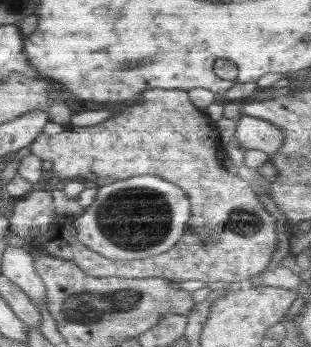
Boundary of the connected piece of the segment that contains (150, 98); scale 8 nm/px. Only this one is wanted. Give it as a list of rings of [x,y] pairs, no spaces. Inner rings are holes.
[[[151,89],[151,91],[145,91],[145,101],[143,103],[127,106],[125,109],[123,109],[123,107],[121,107],[121,109],[116,108],[114,112],[115,116],[113,116],[113,118],[109,118],[106,121],[97,123],[93,126],[77,127],[68,124],[65,126],[63,132],[59,134],[47,136],[41,133],[39,137],[36,137],[33,140],[33,143],[28,145],[29,151],[31,154],[35,155],[35,157],[41,159],[45,164],[48,164],[51,161],[53,162],[53,164],[48,166],[55,181],[65,182],[68,179],[81,177],[83,180],[96,181],[100,186],[103,186],[111,185],[111,182],[123,181],[137,175],[153,175],[160,176],[166,181],[173,182],[183,192],[186,193],[190,200],[190,206],[193,207],[193,213],[190,213],[191,219],[187,221],[179,242],[177,242],[177,244],[175,244],[171,250],[149,259],[132,261],[109,260],[89,250],[89,248],[85,247],[85,245],[81,244],[81,242],[77,240],[77,238],[74,236],[75,224],[73,224],[73,218],[56,216],[56,221],[53,222],[51,226],[49,226],[49,230],[47,230],[46,233],[38,233],[38,235],[32,237],[32,239],[29,241],[29,247],[41,252],[44,251],[49,256],[55,258],[69,260],[77,264],[87,275],[90,275],[91,277],[103,278],[115,276],[125,277],[127,279],[148,279],[149,277],[163,277],[165,279],[172,280],[173,282],[183,282],[192,279],[197,281],[206,281],[210,287],[217,287],[220,285],[230,285],[231,287],[237,287],[238,285],[245,284],[247,280],[255,277],[258,273],[263,271],[265,267],[267,267],[267,265],[271,262],[273,253],[276,251],[279,244],[277,234],[275,234],[275,230],[277,229],[277,219],[273,218],[273,215],[265,211],[265,204],[257,200],[257,194],[255,194],[255,190],[253,190],[252,185],[249,185],[249,183],[243,178],[239,178],[239,175],[235,176],[234,174],[231,174],[231,172],[228,172],[223,167],[222,149],[224,148],[224,145],[221,143],[217,135],[216,124],[213,120],[211,120],[211,118],[207,117],[202,110],[197,109],[191,103],[191,100],[189,100],[189,96],[187,95],[187,91],[179,91],[179,89]]]

